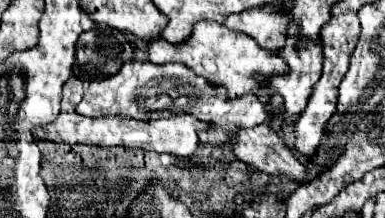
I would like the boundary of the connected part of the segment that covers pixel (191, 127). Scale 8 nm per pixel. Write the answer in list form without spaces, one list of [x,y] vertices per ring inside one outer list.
[[[72,77],[64,83],[62,89],[62,109],[56,117],[56,121],[36,127],[32,133],[36,139],[48,139],[48,141],[62,141],[62,143],[90,143],[90,145],[124,145],[124,147],[142,147],[154,153],[170,153],[180,157],[190,157],[198,151],[198,131],[210,129],[210,123],[196,119],[190,113],[172,115],[168,119],[152,119],[152,121],[138,121],[128,117],[84,117],[76,113],[76,103],[80,103],[84,94],[82,81],[78,77]]]

